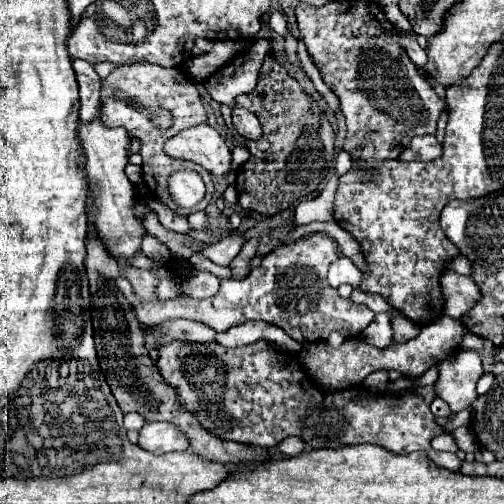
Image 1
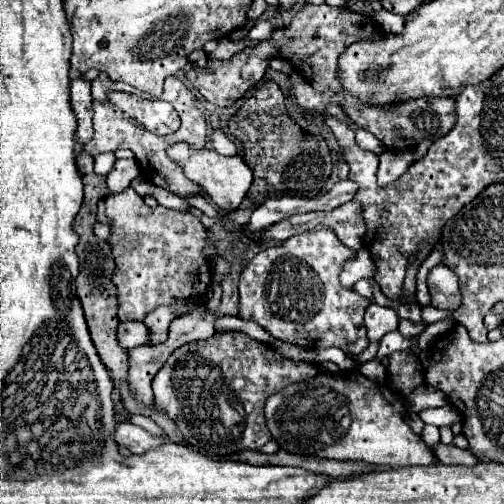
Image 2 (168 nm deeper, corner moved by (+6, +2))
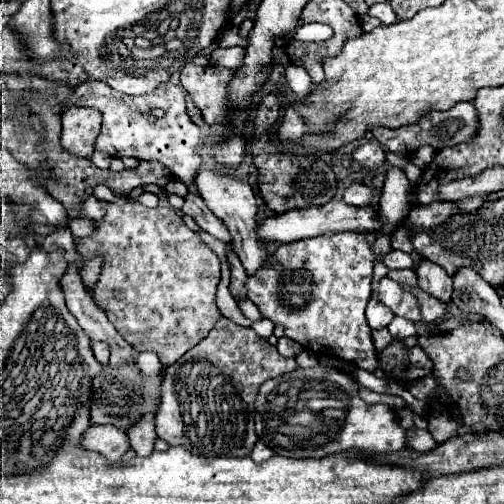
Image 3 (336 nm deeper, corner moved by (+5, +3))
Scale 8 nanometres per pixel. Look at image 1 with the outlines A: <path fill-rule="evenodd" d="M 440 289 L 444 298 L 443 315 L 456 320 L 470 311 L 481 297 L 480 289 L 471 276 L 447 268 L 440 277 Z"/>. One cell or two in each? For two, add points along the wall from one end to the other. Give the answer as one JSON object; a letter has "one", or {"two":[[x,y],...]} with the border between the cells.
{"A":"one"}

